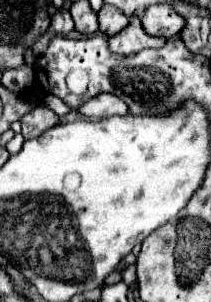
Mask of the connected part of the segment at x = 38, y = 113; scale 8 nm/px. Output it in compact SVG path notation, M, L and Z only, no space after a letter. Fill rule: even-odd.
M37 106L33 108L29 114L25 114L21 118L21 126L23 126L23 138L31 140L41 136L47 128L55 126L59 122L59 116L55 112L51 112L47 106Z

